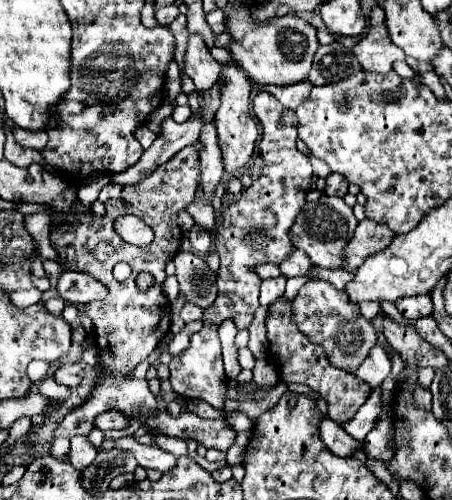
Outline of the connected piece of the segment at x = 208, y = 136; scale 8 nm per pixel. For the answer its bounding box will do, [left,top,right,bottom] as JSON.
[198,119,224,199]

